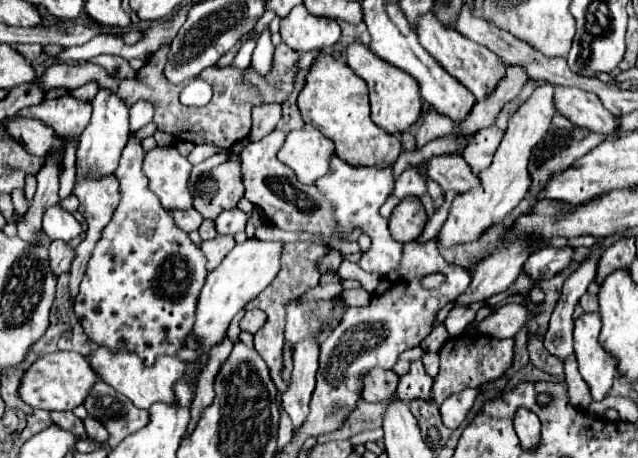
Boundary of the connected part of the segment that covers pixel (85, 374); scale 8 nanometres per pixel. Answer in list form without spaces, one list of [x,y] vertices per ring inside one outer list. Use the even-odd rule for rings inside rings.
[[[53,352],[41,356],[23,376],[19,394],[23,402],[27,402],[33,408],[43,410],[73,410],[81,406],[91,392],[91,386],[99,382],[99,376],[91,368],[89,360],[83,358],[77,352]]]

